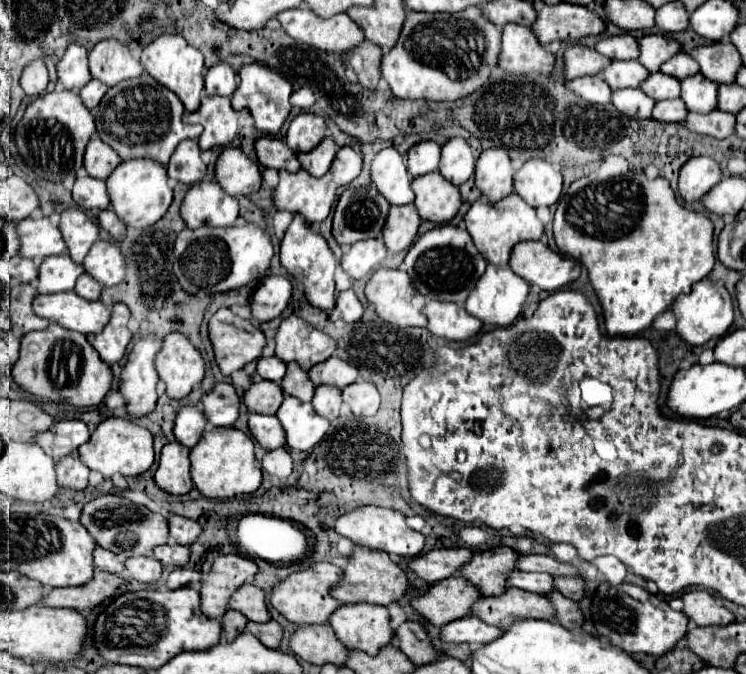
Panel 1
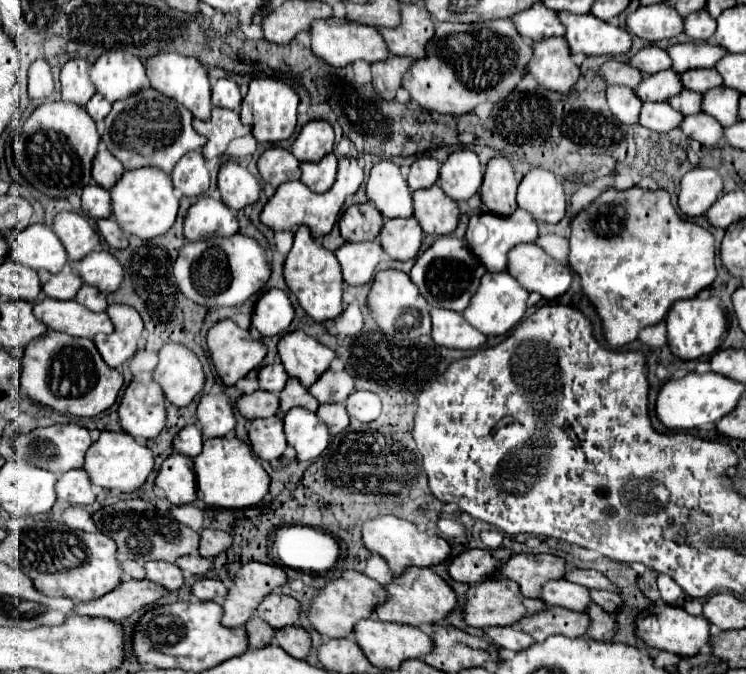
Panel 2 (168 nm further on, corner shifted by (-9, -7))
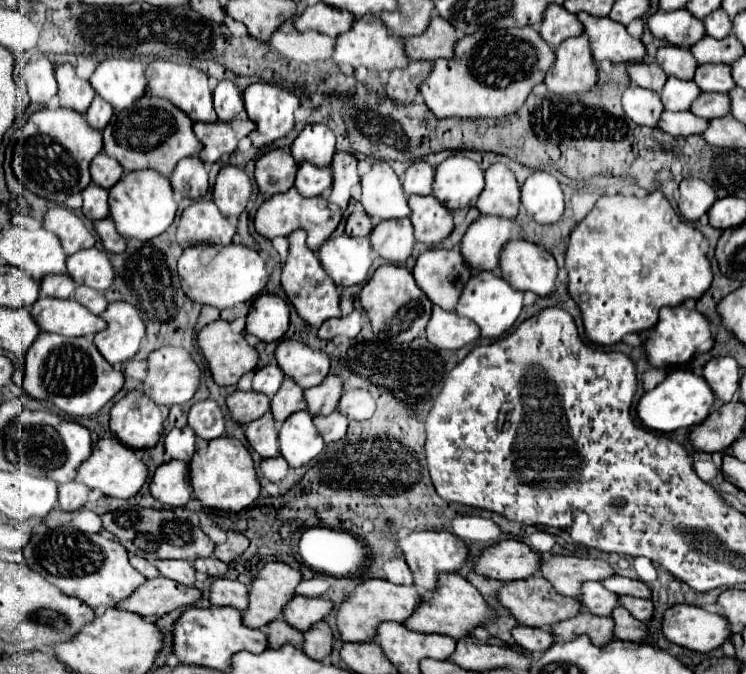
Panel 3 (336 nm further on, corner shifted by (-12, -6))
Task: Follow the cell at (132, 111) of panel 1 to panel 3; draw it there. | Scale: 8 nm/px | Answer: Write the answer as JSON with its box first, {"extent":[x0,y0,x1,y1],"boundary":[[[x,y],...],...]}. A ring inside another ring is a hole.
{"extent":[104,93,202,177],"boundary":[[[144,93],[130,109],[114,111],[104,133],[104,153],[114,157],[124,171],[156,169],[164,177],[170,177],[176,163],[184,157],[200,153],[202,143],[192,131],[192,121],[182,109],[166,99]]]}

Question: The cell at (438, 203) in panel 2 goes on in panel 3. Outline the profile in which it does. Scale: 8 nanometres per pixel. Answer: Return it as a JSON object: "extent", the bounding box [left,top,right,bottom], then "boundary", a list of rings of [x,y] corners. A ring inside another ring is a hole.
{"extent":[410,195,452,245],"boundary":[[[412,195],[410,199],[410,209],[412,209],[412,225],[414,225],[414,235],[418,241],[424,241],[428,245],[436,245],[444,241],[452,229],[452,211],[440,203],[434,195]]]}

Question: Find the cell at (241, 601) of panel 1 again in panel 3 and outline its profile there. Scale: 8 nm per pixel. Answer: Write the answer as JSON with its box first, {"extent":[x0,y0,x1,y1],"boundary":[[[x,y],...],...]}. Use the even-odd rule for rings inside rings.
{"extent":[282,595,332,631],"boundary":[[[296,595],[294,599],[290,599],[290,603],[284,607],[282,611],[282,619],[292,625],[298,631],[308,629],[312,623],[322,621],[332,609],[332,601],[322,599],[322,597],[302,597]]]}

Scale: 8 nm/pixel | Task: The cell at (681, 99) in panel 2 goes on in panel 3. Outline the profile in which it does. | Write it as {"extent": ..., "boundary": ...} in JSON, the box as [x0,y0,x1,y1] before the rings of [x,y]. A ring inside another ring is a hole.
{"extent":[690,93,728,119],"boundary":[[[700,93],[692,103],[690,111],[702,119],[728,115],[728,95],[726,93]]]}

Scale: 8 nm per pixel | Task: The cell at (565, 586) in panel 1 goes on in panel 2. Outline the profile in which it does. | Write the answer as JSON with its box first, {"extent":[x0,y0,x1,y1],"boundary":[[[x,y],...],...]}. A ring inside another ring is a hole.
{"extent":[591,590,623,614],"boundary":[[[591,590],[591,596],[593,596],[593,602],[599,604],[603,610],[607,610],[609,614],[617,614],[619,606],[623,604],[621,596],[615,594],[615,592],[607,592],[607,590]]]}

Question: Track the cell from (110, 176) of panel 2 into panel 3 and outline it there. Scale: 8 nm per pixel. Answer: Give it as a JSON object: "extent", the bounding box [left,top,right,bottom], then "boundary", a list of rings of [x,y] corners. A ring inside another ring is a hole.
{"extent":[90,153,122,189],"boundary":[[[98,153],[92,163],[90,163],[90,173],[92,173],[92,181],[104,189],[110,189],[114,183],[118,183],[118,179],[122,177],[122,167],[116,159],[108,157],[106,153]]]}

